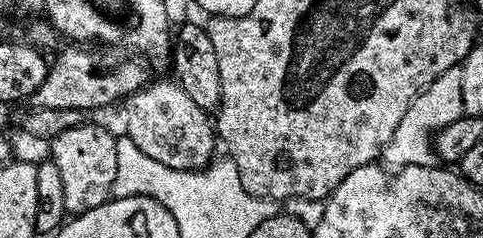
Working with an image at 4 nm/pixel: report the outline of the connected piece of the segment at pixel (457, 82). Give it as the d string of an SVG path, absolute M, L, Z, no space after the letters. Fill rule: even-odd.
M454 69L443 73L435 81L431 81L431 85L420 91L415 97L415 101L411 101L407 113L403 113L403 121L399 121L399 129L395 129L395 137L391 137L391 141L387 141L383 152L384 166L389 169L434 166L434 133L459 121L464 115L463 81L460 70Z

